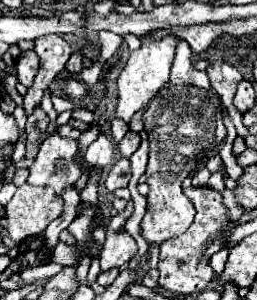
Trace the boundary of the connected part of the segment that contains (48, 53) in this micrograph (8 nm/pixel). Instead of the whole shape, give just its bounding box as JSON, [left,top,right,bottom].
[24,35,72,113]

